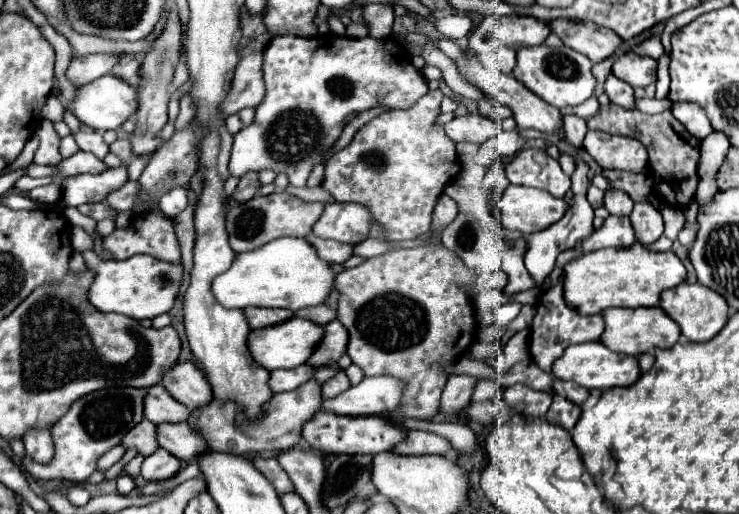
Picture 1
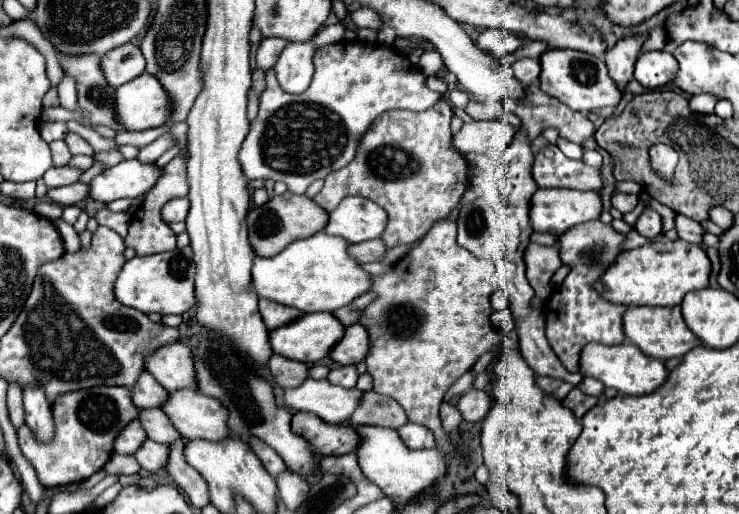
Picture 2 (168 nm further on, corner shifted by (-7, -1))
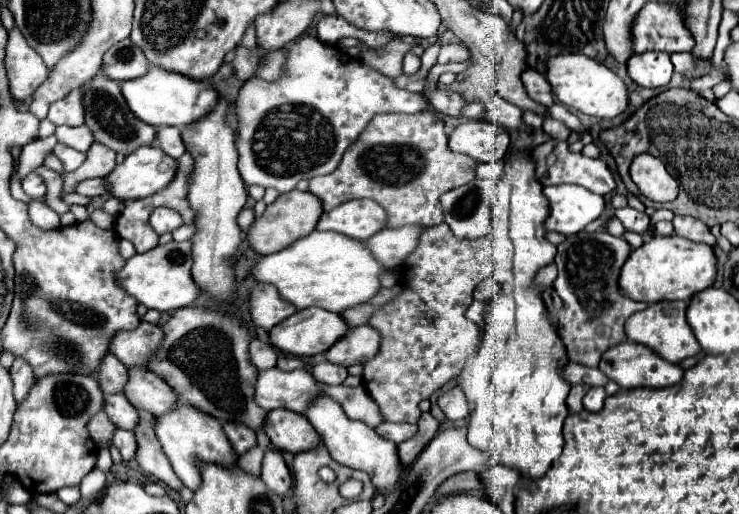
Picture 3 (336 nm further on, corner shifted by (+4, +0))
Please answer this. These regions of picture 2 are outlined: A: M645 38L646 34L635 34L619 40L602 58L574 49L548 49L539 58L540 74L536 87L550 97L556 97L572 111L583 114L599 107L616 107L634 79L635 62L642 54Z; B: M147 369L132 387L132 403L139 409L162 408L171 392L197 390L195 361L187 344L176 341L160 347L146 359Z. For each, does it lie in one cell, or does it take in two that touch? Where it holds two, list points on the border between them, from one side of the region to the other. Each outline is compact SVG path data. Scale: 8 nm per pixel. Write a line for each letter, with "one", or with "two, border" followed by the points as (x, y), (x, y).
A: two, border (603, 57), (607, 73), (614, 84), (623, 92)
B: two, border (145, 370), (158, 382), (169, 394)

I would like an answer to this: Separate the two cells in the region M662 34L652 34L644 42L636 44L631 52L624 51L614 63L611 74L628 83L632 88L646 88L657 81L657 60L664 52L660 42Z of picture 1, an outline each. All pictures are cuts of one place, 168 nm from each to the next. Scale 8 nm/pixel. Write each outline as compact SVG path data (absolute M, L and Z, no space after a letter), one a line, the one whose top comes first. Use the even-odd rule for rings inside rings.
M652 34L647 40L644 42L640 42L640 44L636 44L634 48L632 48L631 52L633 54L637 54L639 56L649 56L654 60L659 60L660 56L664 52L664 46L662 46L662 42L660 42L660 36L662 34Z
M624 51L614 63L611 74L628 83L632 88L646 88L657 81L657 61L649 56L639 56Z

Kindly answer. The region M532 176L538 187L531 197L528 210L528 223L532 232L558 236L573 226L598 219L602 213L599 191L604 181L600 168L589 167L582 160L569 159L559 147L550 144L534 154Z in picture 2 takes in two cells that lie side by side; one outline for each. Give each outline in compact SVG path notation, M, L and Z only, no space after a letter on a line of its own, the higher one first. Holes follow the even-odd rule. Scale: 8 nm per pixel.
M553 144L534 154L532 176L538 188L600 191L604 184L600 168L589 167L582 160L567 158Z
M537 188L530 200L528 223L532 232L544 232L558 236L573 226L598 219L602 213L602 197L596 190L579 191L564 188Z

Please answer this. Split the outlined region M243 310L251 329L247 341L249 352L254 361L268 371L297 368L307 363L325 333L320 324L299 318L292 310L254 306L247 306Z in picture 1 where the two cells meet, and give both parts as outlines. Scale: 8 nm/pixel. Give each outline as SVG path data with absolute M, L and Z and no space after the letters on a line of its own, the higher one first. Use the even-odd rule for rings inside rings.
M247 306L243 308L246 319L248 320L250 329L266 328L295 316L292 310L282 308L258 308L254 306Z
M295 315L281 324L251 329L247 343L252 358L257 364L260 364L260 367L264 367L268 371L290 369L307 363L308 358L320 344L324 333L324 327L320 324Z

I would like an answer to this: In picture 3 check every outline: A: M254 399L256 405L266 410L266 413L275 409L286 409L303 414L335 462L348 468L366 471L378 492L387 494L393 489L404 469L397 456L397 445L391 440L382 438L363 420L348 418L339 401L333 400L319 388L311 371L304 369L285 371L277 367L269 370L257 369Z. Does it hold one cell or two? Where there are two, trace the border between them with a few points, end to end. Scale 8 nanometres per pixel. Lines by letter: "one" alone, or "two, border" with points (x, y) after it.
A: two, border (323, 393), (311, 403), (302, 413)

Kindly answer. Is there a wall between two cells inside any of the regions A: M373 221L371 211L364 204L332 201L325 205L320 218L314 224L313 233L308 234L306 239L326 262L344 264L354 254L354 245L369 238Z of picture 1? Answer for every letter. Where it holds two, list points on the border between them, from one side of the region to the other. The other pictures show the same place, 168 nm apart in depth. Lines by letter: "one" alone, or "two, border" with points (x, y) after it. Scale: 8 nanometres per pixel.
A: two, border (313, 232), (317, 237), (336, 239), (353, 245)

